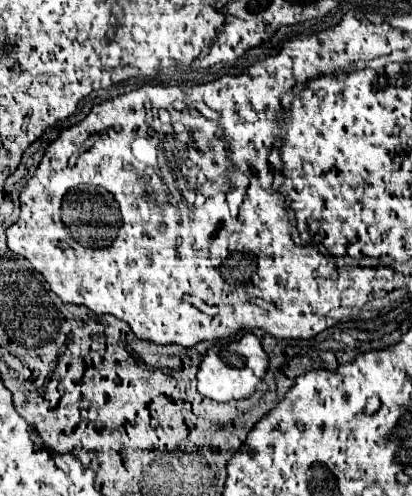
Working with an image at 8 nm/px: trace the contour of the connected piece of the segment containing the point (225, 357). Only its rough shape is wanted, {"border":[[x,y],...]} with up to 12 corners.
{"border":[[260,340],[212,346],[198,392],[216,402],[246,398],[266,374]]}

